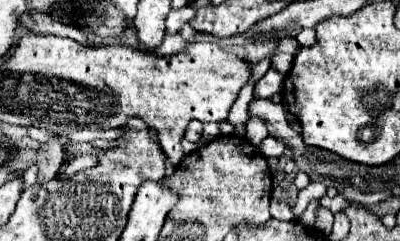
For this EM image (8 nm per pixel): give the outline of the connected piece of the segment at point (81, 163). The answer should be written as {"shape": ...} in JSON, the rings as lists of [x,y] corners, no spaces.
{"shape":[[[77,155],[77,157],[71,157],[71,159],[63,165],[63,169],[61,169],[61,173],[59,173],[59,179],[65,181],[65,179],[73,177],[73,175],[79,173],[79,171],[91,169],[93,165],[97,165],[97,161],[99,161],[97,155]]]}

